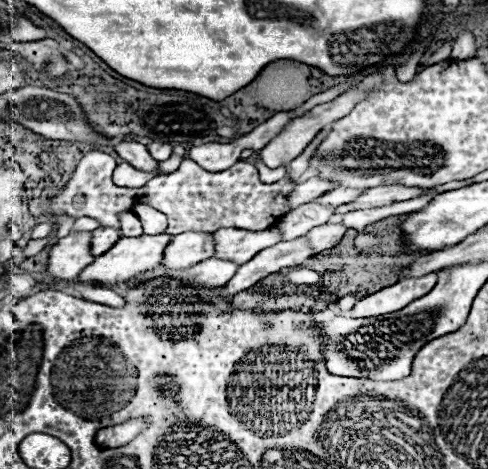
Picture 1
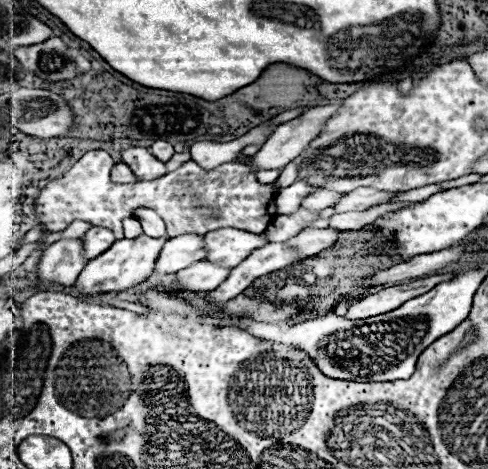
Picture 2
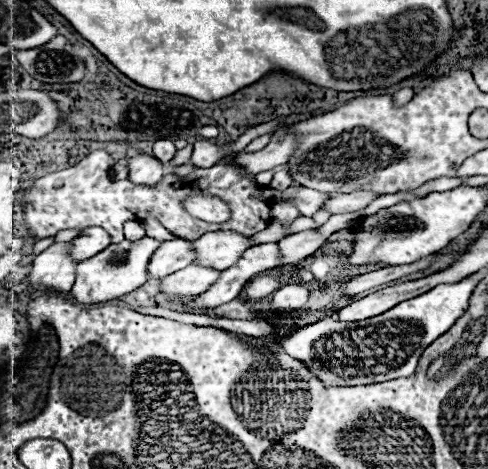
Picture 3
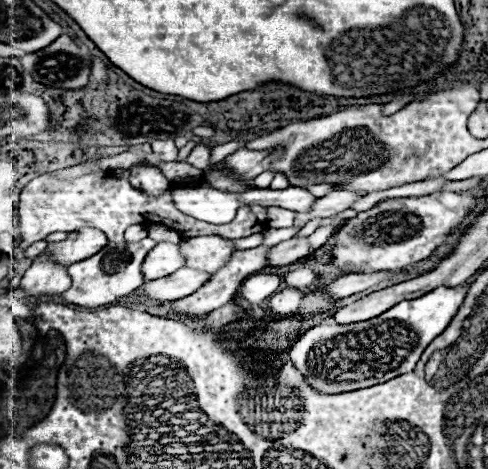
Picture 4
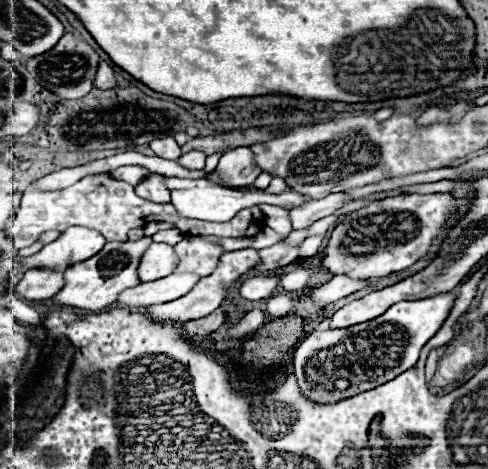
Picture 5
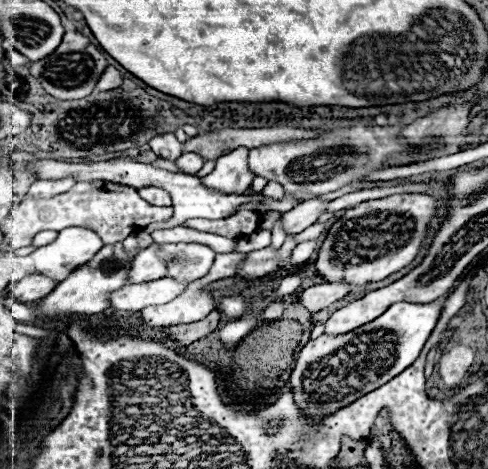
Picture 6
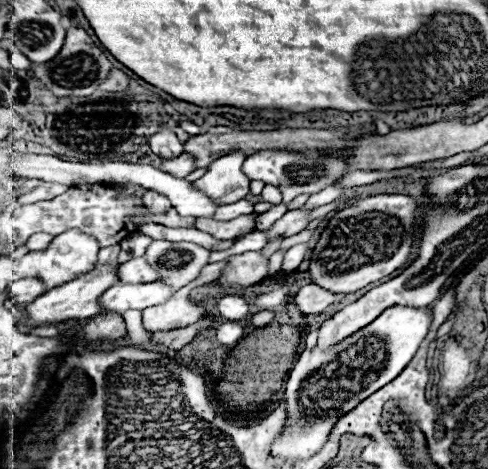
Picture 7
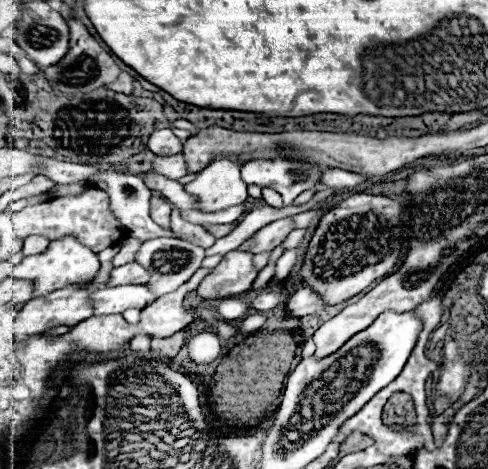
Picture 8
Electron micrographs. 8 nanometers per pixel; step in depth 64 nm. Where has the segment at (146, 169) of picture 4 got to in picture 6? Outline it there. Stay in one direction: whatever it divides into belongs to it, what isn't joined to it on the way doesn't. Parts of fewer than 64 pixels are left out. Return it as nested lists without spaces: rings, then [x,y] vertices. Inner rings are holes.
[[[156,186],[140,188],[138,194],[140,194],[148,204],[156,204],[156,206],[170,206],[170,204],[172,204],[168,192],[164,192],[162,188],[156,188]]]

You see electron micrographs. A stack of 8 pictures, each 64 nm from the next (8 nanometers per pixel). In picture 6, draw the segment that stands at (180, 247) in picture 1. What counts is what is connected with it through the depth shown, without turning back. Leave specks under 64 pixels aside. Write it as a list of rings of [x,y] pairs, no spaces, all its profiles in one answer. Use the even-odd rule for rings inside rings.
[[[152,244],[150,248],[142,250],[138,256],[134,256],[128,272],[128,282],[144,282],[144,280],[160,280],[166,276],[166,264],[162,258],[156,256],[158,246]]]

